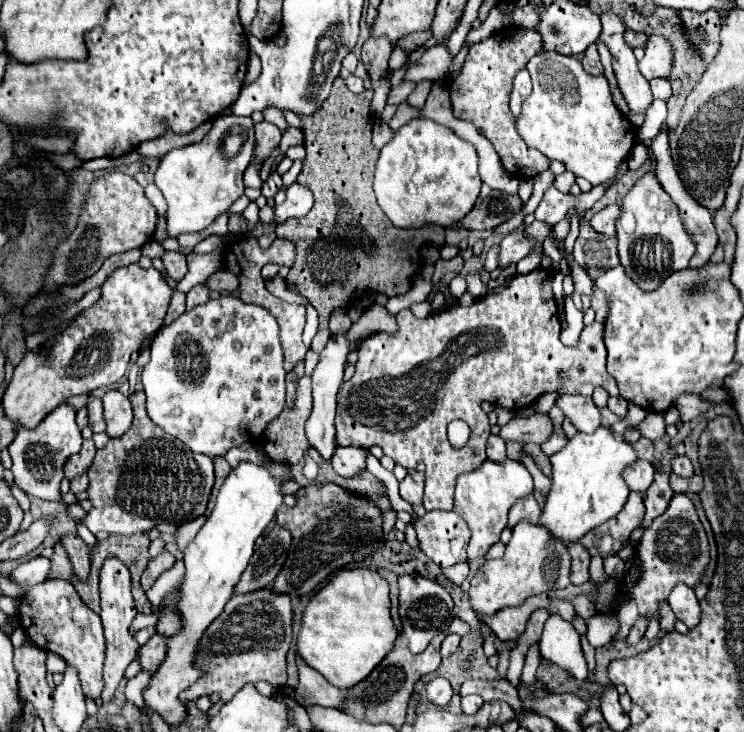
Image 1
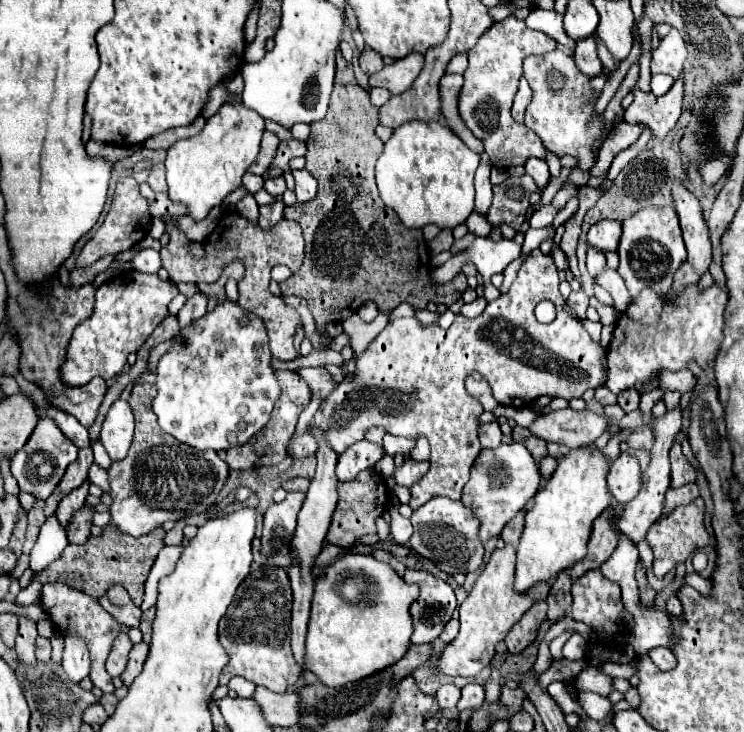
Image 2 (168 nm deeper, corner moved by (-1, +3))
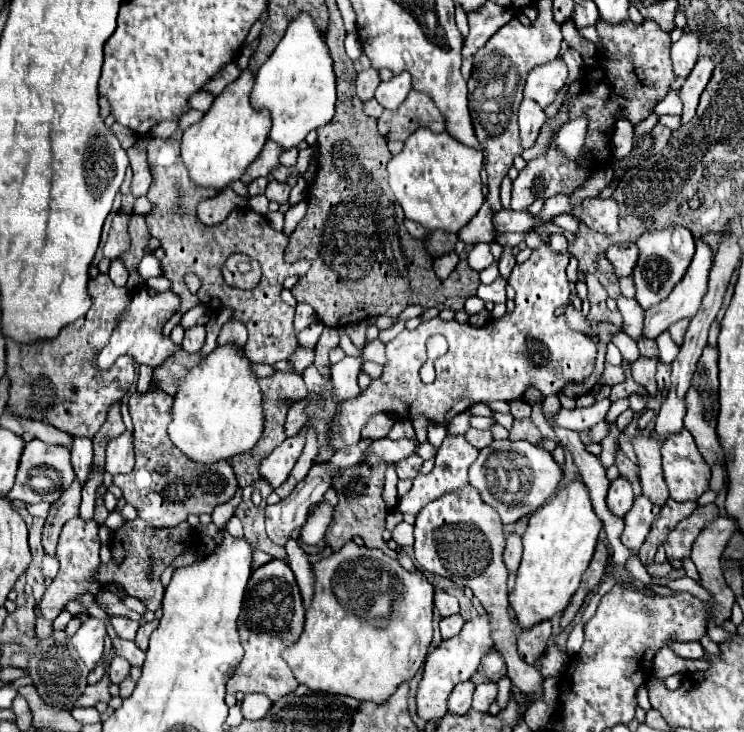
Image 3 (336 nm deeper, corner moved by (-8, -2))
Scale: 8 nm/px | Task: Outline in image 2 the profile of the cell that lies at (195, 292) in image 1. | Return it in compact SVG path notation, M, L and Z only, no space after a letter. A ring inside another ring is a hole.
M196 293L192 299L188 299L186 305L182 307L182 311L178 313L180 329L186 329L190 323L194 323L194 321L198 321L200 317L204 317L204 313L206 313L206 303L208 303L208 299L206 299L202 293Z

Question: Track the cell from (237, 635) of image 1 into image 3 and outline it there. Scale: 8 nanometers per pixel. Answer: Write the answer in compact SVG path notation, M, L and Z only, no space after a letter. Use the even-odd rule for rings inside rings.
M271 560L269 564L257 568L249 578L247 594L237 620L239 640L245 648L245 656L227 682L227 692L263 692L271 700L291 694L291 690L295 690L299 682L295 682L291 668L287 666L287 662L283 662L281 652L287 650L287 646L293 646L295 640L299 640L303 622L305 610L291 568L283 560Z

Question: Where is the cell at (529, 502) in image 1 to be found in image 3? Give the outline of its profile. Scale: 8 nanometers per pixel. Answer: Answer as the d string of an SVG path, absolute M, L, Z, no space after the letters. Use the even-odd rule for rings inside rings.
M513 532L509 538L507 538L507 546L505 546L505 552L503 552L503 560L509 568L509 572L517 572L519 568L519 562L521 562L521 536L517 532Z

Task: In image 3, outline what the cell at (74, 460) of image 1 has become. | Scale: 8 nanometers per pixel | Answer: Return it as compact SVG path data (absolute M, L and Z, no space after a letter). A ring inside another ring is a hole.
M75 478L73 484L59 496L59 502L55 502L55 508L51 504L51 510L45 520L45 528L43 528L45 552L49 552L49 554L55 552L61 528L67 520L71 520L79 514L79 504L81 504L81 482Z

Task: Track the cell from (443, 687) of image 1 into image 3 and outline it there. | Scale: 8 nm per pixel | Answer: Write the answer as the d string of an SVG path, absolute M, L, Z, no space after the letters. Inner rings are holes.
M461 682L453 688L449 700L447 700L447 706L449 706L449 712L453 714L465 714L469 708L471 708L471 698L473 698L473 690L475 686L471 682Z

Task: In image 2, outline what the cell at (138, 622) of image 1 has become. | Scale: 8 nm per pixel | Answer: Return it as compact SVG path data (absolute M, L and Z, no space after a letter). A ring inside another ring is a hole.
M102 595L98 603L100 603L108 613L112 613L122 625L126 625L126 627L138 627L138 625L140 625L138 621L140 621L142 611L140 611L140 607L136 607L134 603L128 603L128 605L116 607L116 605L110 605L110 601L108 601L106 595Z

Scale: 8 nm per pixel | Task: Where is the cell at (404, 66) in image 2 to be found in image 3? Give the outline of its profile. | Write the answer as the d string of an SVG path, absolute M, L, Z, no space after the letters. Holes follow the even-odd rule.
M397 74L393 76L389 82L381 82L377 86L375 98L379 100L379 104L387 110L397 110L401 106L401 102L407 98L407 94L411 92L413 84L411 84L411 74Z

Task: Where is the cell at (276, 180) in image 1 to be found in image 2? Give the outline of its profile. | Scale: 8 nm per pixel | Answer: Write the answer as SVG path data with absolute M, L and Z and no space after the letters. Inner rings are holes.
M276 177L276 179L266 179L264 181L264 189L272 195L272 197L276 197L276 195L282 195L284 191L286 191L286 181L284 181L284 177Z

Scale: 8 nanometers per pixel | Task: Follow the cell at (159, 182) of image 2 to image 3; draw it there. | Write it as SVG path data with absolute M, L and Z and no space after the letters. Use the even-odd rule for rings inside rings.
M153 138L147 148L147 162L153 174L151 188L147 192L147 198L157 204L153 212L147 214L147 226L151 236L161 240L161 246L165 250L163 264L163 276L167 276L173 286L171 290L181 296L181 312L187 312L189 308L197 304L205 304L211 310L231 306L233 318L241 320L249 330L249 340L245 344L245 352L251 358L251 362L259 364L275 364L279 360L289 360L295 350L299 350L299 342L293 332L293 316L295 308L281 302L279 294L283 290L283 280L287 276L305 275L311 262L307 258L301 258L297 262L285 260L285 248L287 248L287 236L283 232L277 232L269 226L267 218L253 212L251 208L233 210L221 224L205 226L197 220L195 208L201 200L211 198L211 190L201 190L189 180L189 172L183 166L179 158L179 142L173 138L161 140ZM231 252L243 252L255 258L261 264L263 276L261 282L253 290L237 290L225 284L221 276L221 268L225 260L231 256ZM185 274L195 274L203 278L203 286L197 294L191 294L185 284Z

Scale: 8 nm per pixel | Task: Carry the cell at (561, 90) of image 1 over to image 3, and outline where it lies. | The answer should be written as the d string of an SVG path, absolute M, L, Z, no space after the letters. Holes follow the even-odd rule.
M557 58L555 62L535 66L527 76L525 96L533 98L545 110L555 102L559 90L565 86L565 80L567 80L567 64L561 58Z

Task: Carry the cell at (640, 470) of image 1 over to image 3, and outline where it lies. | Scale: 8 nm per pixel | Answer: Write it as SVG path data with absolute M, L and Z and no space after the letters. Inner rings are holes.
M623 476L615 478L611 482L609 494L607 494L607 506L611 508L611 512L617 516L625 516L631 510L633 500L635 500L635 494L633 494L631 482Z

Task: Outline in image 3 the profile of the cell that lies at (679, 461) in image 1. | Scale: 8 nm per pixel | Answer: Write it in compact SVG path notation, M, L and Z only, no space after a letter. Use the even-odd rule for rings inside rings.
M689 430L669 436L661 446L661 456L665 482L673 500L697 500L709 488L711 470L699 454Z

